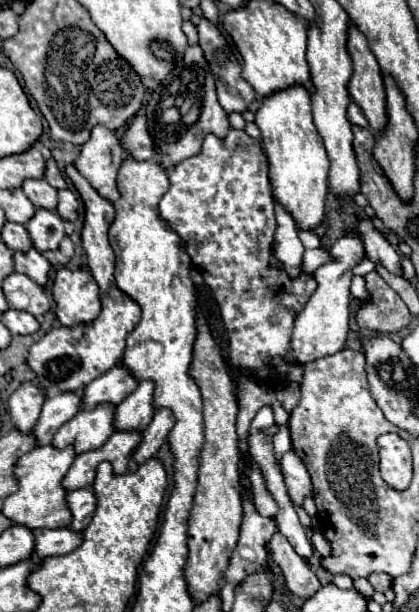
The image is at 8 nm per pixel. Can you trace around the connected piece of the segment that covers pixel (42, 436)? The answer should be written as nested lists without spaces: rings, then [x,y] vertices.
[[[72,392],[48,396],[44,406],[42,406],[40,418],[32,430],[32,436],[36,438],[38,446],[52,444],[56,430],[62,424],[66,424],[80,410],[80,404],[82,404],[82,398],[78,394],[72,394]]]

